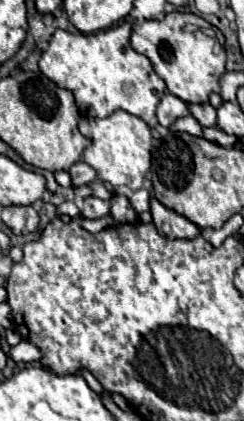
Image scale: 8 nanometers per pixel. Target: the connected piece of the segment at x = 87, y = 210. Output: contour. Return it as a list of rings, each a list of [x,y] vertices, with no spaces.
[[[86,196],[82,202],[82,216],[84,218],[102,218],[110,212],[110,202],[100,200],[96,196]]]

